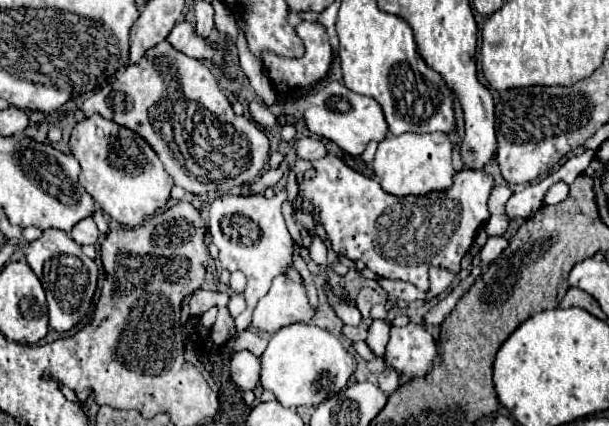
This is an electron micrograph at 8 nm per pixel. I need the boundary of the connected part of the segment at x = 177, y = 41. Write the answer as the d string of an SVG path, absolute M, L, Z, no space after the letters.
M180 21L180 23L174 25L174 29L168 35L168 43L176 51L180 51L180 53L184 53L188 57L210 59L214 63L222 63L222 51L220 49L212 49L212 45L206 39L198 37L196 29L188 21Z

